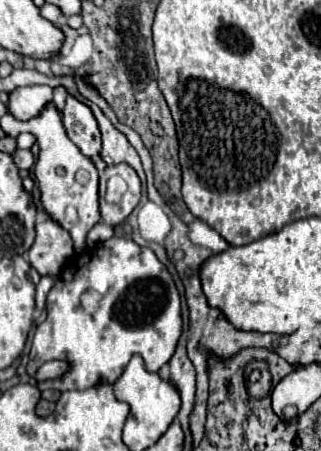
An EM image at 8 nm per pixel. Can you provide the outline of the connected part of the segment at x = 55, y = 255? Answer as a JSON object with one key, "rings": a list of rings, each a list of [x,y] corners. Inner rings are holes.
{"rings":[[[44,219],[36,223],[36,241],[28,251],[30,265],[42,275],[56,277],[66,261],[74,255],[70,235],[56,221]]]}

